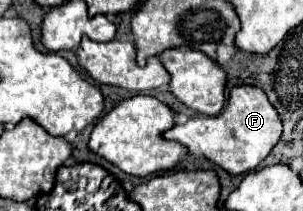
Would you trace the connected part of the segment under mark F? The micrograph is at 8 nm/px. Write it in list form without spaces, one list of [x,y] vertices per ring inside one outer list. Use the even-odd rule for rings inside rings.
[[[252,85],[234,87],[230,91],[230,99],[226,109],[216,117],[196,117],[202,121],[200,127],[194,121],[186,121],[184,125],[176,125],[164,133],[166,139],[178,141],[188,147],[190,155],[204,155],[206,159],[214,161],[222,169],[232,175],[248,173],[256,169],[256,165],[266,159],[272,147],[278,143],[282,135],[282,121],[276,109],[270,105],[266,93]]]

